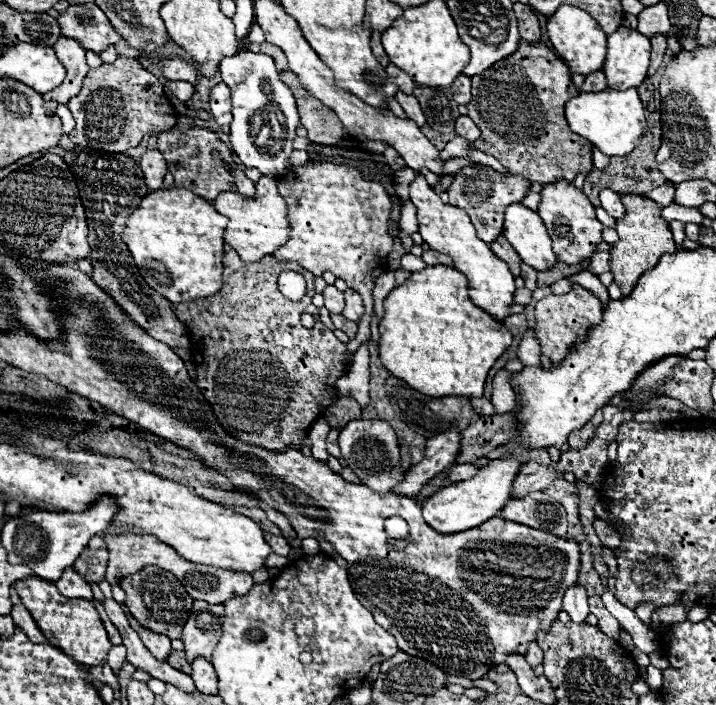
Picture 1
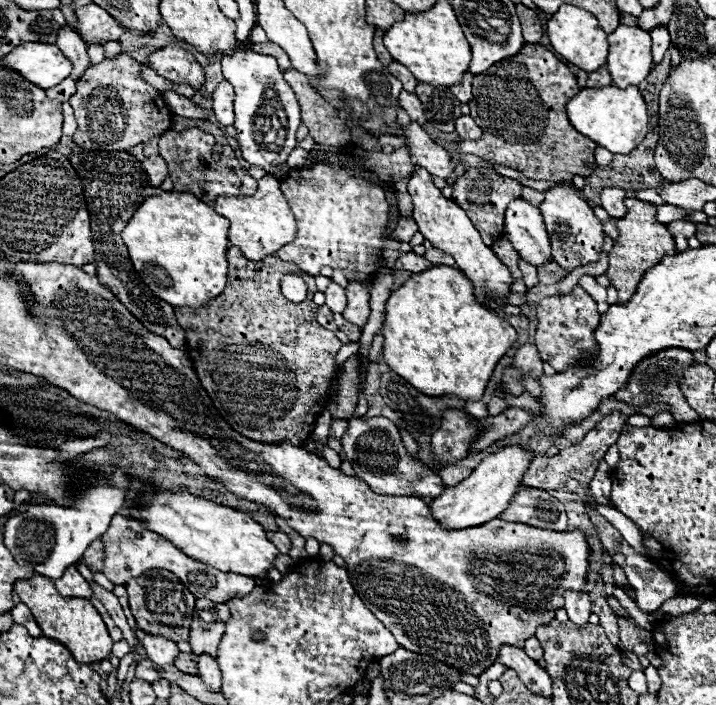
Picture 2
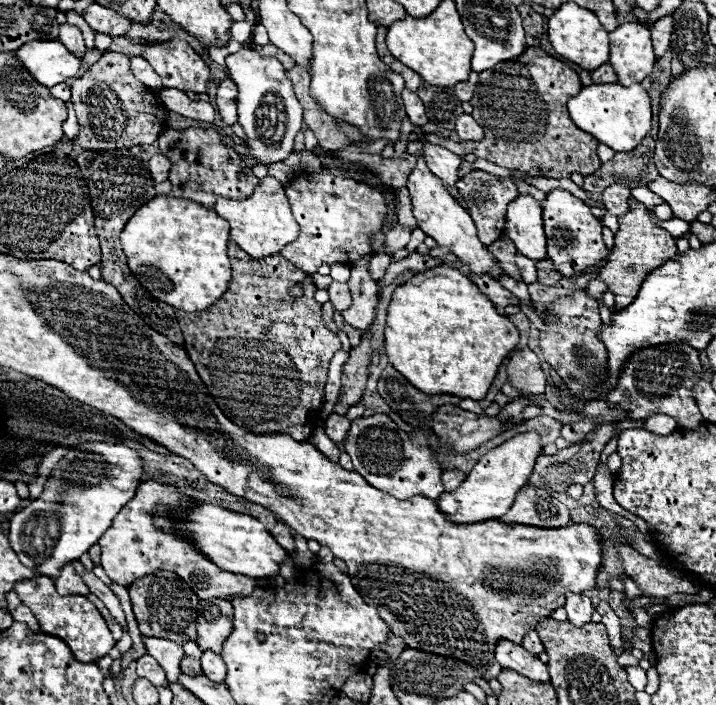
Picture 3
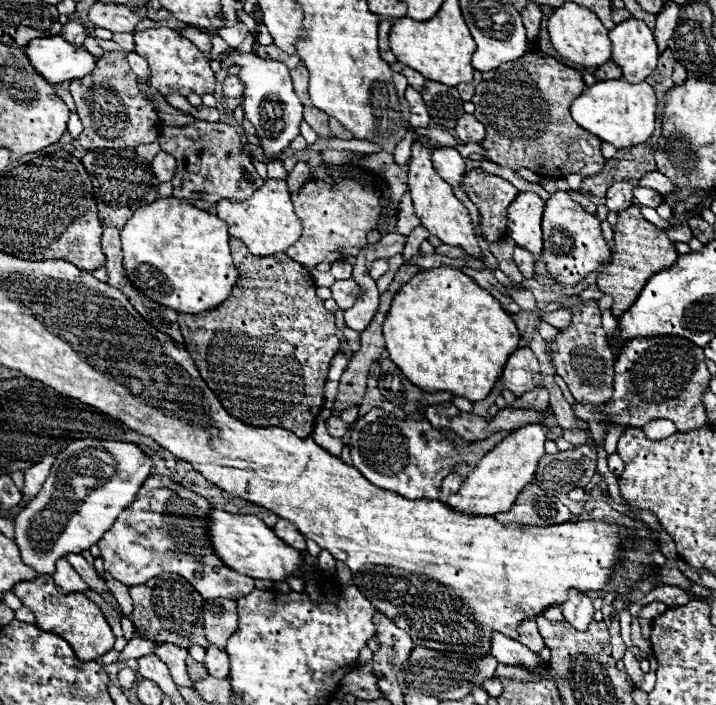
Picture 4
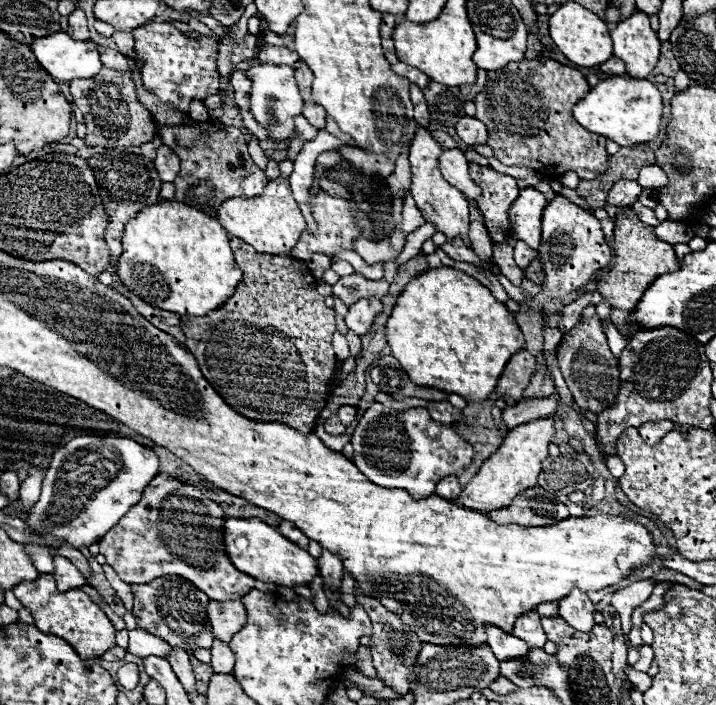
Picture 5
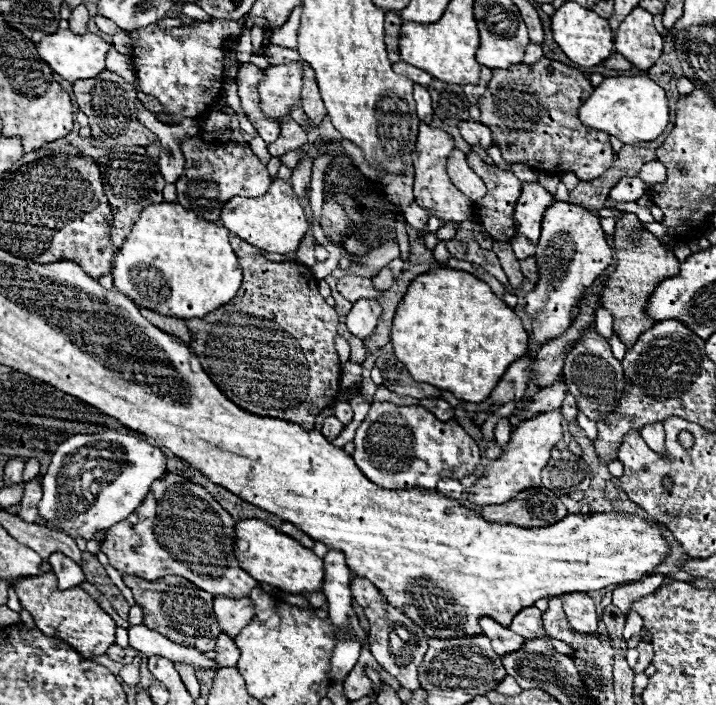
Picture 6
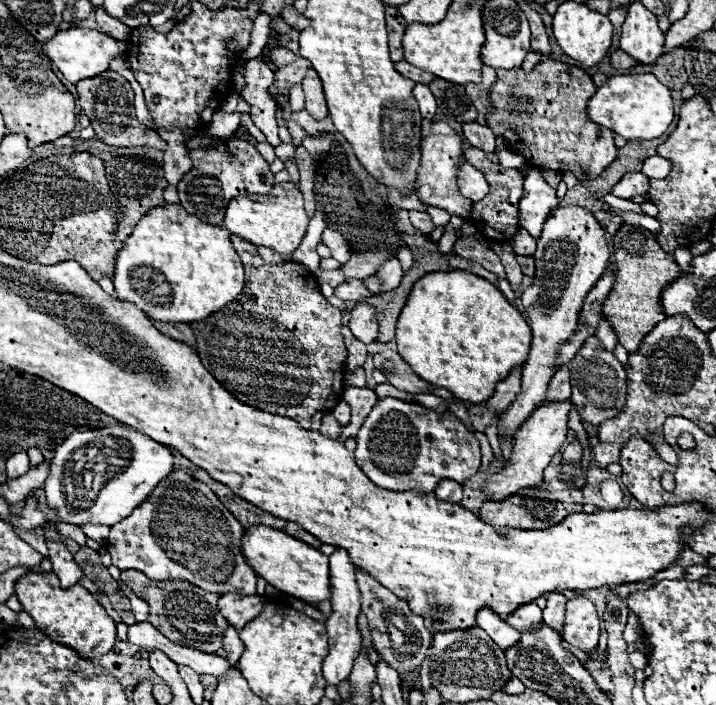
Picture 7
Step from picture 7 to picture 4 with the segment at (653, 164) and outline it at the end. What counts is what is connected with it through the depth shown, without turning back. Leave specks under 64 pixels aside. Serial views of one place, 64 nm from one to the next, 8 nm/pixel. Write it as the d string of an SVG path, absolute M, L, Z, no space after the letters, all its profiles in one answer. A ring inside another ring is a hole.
M658 170L646 172L646 174L640 178L638 186L652 188L652 190L656 190L656 192L660 192L660 194L668 194L668 192L674 190L674 184L672 184L668 178L664 178L664 174L660 174Z

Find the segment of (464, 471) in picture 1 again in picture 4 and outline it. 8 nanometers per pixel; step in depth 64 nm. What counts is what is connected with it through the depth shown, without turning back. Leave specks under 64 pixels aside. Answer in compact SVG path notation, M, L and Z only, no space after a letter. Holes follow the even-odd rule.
M448 474L448 476L444 478L442 486L440 486L440 500L456 494L456 492L460 490L460 486L462 486L462 478L460 478L458 474Z

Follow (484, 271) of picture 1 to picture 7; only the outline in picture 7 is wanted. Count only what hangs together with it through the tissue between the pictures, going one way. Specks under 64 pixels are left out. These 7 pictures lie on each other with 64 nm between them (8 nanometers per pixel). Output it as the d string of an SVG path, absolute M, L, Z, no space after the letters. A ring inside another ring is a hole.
M422 122L422 160L418 168L416 192L418 198L428 206L438 206L448 210L448 214L456 214L462 218L470 216L472 200L464 198L456 186L456 174L460 164L464 162L464 138L460 132L450 128L446 122Z

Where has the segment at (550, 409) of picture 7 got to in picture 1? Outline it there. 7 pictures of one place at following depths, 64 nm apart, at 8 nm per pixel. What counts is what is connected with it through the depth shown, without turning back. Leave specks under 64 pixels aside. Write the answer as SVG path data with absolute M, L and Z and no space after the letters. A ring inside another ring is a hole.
M514 456L488 460L486 466L478 468L476 476L472 476L468 480L462 480L462 482L454 482L450 486L444 486L438 492L434 492L422 504L424 520L434 530L438 530L442 534L454 534L454 532L470 530L470 528L476 528L476 526L484 524L488 518L498 516L500 510L510 500L512 482L516 480L516 474L518 474L520 466L522 466L522 462L518 462L518 458L514 458Z

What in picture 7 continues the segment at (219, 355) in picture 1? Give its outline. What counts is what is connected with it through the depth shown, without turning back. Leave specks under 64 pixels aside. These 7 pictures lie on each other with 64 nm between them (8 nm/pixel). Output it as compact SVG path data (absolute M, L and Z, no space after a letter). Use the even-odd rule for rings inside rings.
M232 234L232 244L240 254L240 260L246 270L246 286L242 294L230 302L226 308L208 316L206 320L192 322L192 330L196 334L198 354L206 370L240 402L248 406L256 406L260 410L286 416L296 420L302 428L310 428L310 420L316 412L330 412L336 402L342 400L344 392L344 372L348 352L344 348L342 338L342 312L328 304L322 296L320 286L310 270L306 270L298 262L284 264L266 264L252 242L244 242L244 238ZM250 314L266 316L274 322L252 322Z

